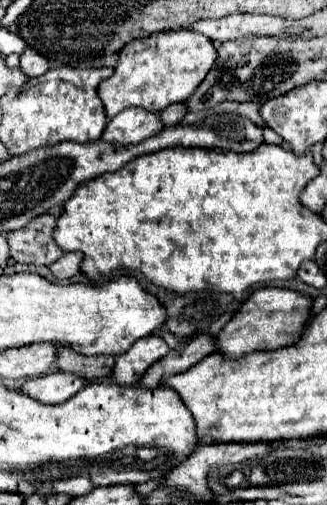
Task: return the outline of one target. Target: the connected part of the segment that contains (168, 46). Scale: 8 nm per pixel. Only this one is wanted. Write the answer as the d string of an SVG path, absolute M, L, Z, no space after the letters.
M193 31L157 33L147 39L127 43L119 51L115 73L99 85L97 93L105 105L107 117L115 117L127 107L141 107L149 113L159 113L167 105L187 101L203 83L215 61L217 51L205 35Z

